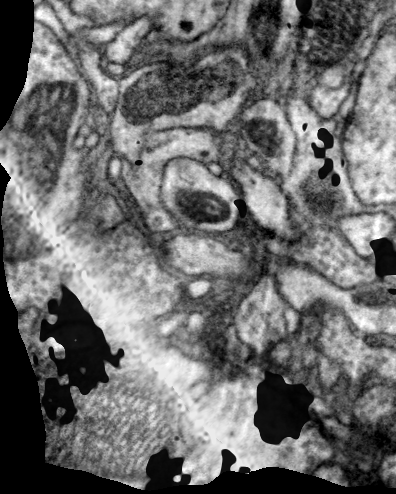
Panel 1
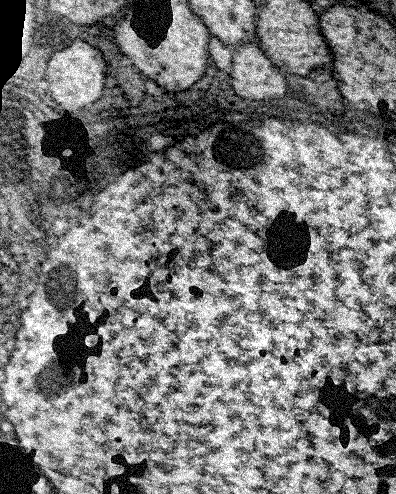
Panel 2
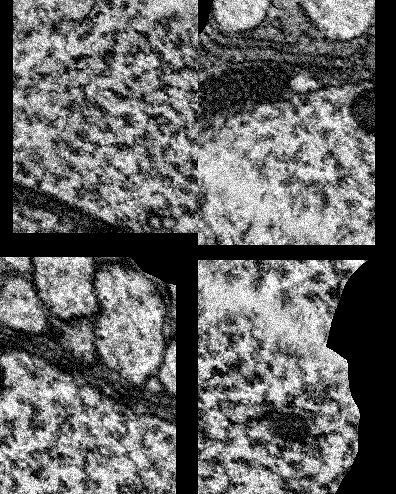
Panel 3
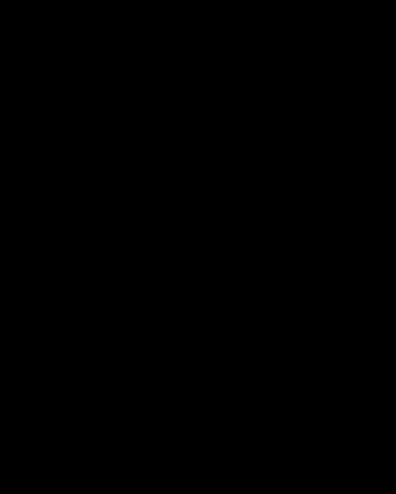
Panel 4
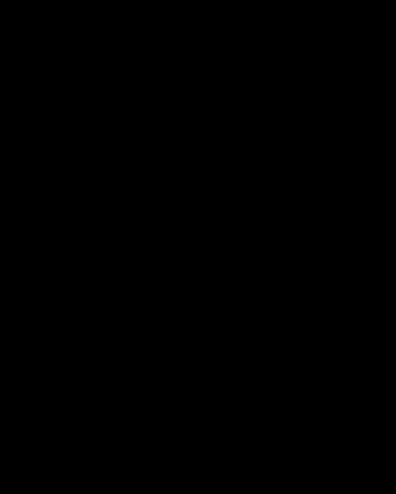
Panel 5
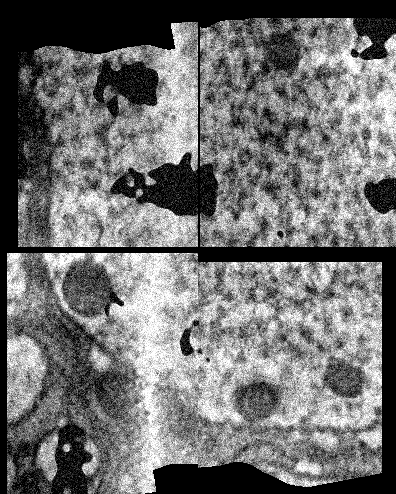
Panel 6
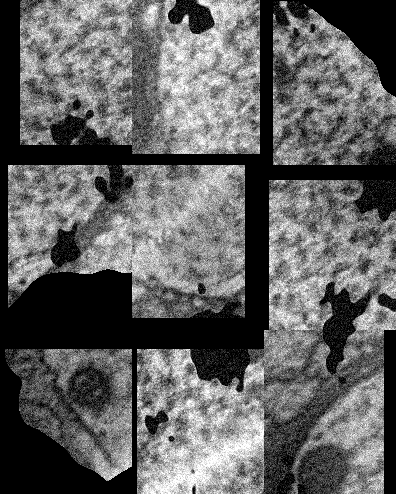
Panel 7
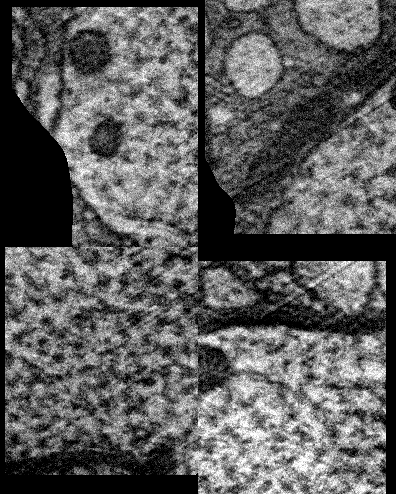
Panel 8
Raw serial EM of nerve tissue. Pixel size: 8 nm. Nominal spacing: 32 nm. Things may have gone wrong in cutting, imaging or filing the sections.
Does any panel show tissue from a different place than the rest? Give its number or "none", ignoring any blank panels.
1

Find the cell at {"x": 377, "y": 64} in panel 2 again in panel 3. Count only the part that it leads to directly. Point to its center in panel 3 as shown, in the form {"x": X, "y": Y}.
{"x": 128, "y": 327}

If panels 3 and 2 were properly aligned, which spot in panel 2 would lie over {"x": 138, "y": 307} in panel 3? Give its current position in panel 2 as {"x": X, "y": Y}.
{"x": 372, "y": 44}

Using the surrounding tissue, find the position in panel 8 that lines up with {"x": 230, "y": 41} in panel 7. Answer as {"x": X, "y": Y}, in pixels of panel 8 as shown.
{"x": 393, "y": 171}

